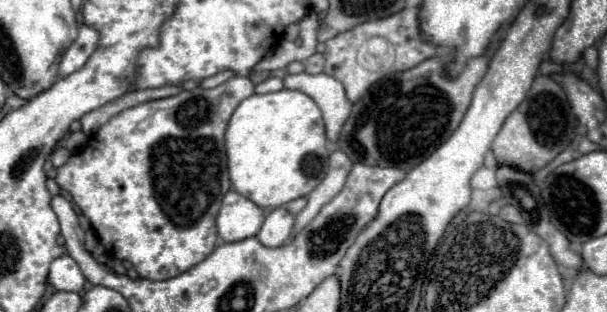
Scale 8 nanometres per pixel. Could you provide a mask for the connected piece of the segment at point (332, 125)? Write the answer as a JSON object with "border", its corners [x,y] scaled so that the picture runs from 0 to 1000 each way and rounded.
{"border":[[[535,234],[473,240],[466,253],[466,272],[470,272],[470,285],[499,292],[526,337],[535,407],[539,407],[539,439],[542,439],[542,452],[555,452],[562,407],[575,381],[575,362],[578,362],[578,330],[568,311],[565,272],[552,247],[535,240]]]}

